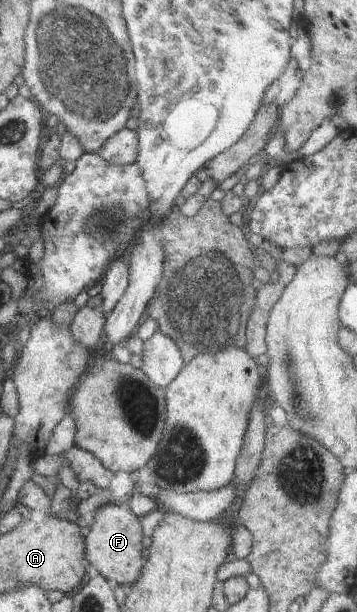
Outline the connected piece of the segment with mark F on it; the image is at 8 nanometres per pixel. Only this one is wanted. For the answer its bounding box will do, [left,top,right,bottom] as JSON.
[85,503,145,587]

